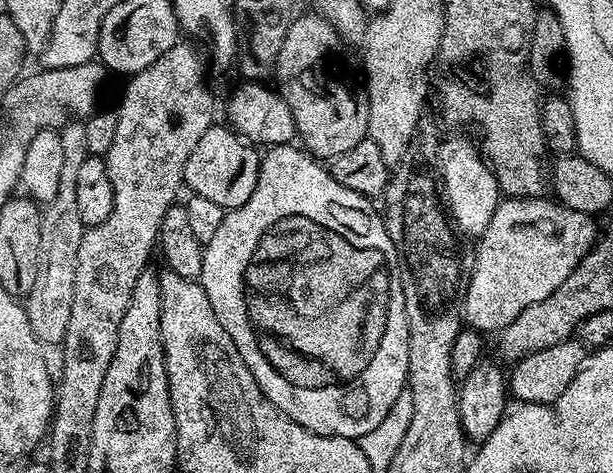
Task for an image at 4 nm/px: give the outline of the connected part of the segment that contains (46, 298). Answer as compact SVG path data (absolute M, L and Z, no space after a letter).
M66 122L60 125L63 142L63 166L59 173L59 190L50 204L44 205L41 213L41 229L39 230L39 262L38 277L25 297L25 310L28 321L35 331L37 340L44 345L60 345L65 338L67 325L71 318L71 307L74 302L75 267L79 262L79 242L83 242L83 234L87 225L79 218L75 181L83 162L91 155L89 139L84 123Z

